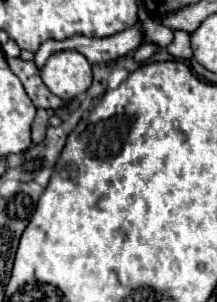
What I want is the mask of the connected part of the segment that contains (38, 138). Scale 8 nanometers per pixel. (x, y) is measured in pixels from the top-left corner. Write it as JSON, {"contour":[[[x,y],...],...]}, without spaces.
{"contour":[[[38,109],[36,119],[34,119],[34,123],[32,123],[32,141],[34,141],[34,143],[42,143],[42,141],[44,141],[46,127],[48,127],[48,111]]]}

